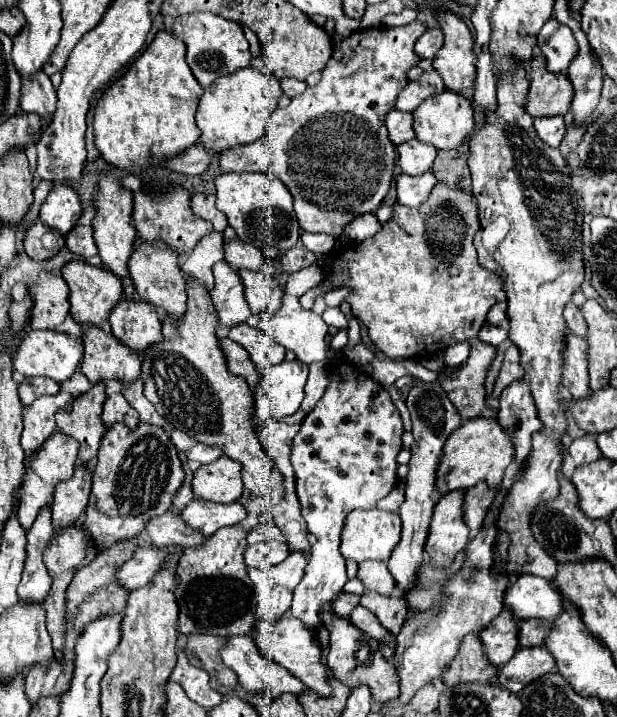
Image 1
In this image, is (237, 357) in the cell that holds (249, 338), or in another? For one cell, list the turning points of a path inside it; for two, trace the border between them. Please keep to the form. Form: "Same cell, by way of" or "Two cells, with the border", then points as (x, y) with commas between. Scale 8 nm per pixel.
Two cells, with the border (225, 335), (246, 349), (256, 370), (262, 374)

